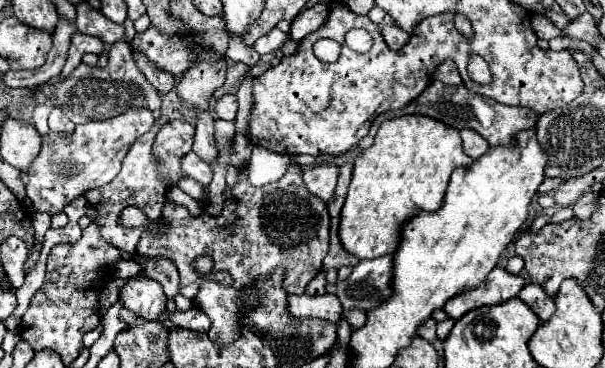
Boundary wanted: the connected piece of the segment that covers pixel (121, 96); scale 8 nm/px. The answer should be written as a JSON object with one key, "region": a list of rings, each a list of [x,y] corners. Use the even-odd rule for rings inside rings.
{"region":[[[125,20],[125,36],[111,46],[109,50],[109,64],[105,68],[79,64],[63,82],[47,82],[35,90],[35,102],[43,104],[45,98],[53,96],[53,106],[61,108],[63,114],[73,124],[85,124],[93,120],[107,120],[117,114],[123,114],[129,110],[129,106],[149,106],[149,110],[161,108],[161,96],[157,90],[145,80],[143,72],[137,68],[133,54],[131,54],[131,42],[135,36],[133,22]]]}

